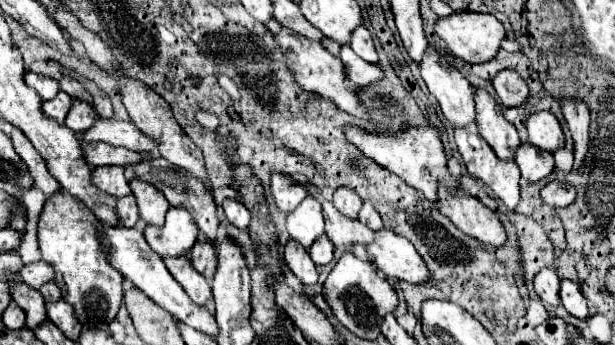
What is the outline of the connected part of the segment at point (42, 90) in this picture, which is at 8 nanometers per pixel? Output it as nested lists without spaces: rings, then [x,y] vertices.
[[[31,70],[25,72],[25,84],[29,88],[33,88],[43,100],[51,100],[57,92],[59,92],[59,86],[57,86],[57,80],[53,78],[47,78],[47,76],[39,76]]]

